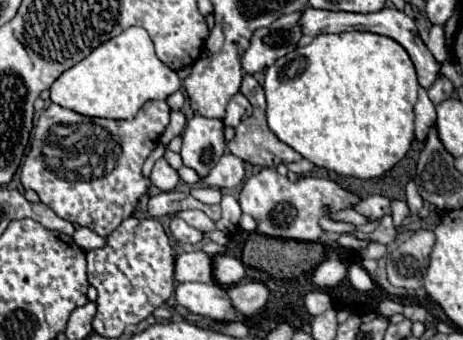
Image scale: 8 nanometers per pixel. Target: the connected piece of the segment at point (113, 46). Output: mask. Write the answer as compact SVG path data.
M131 26L63 72L51 86L51 100L83 116L133 120L147 100L165 100L179 88L177 72L155 56L149 34L139 26Z

